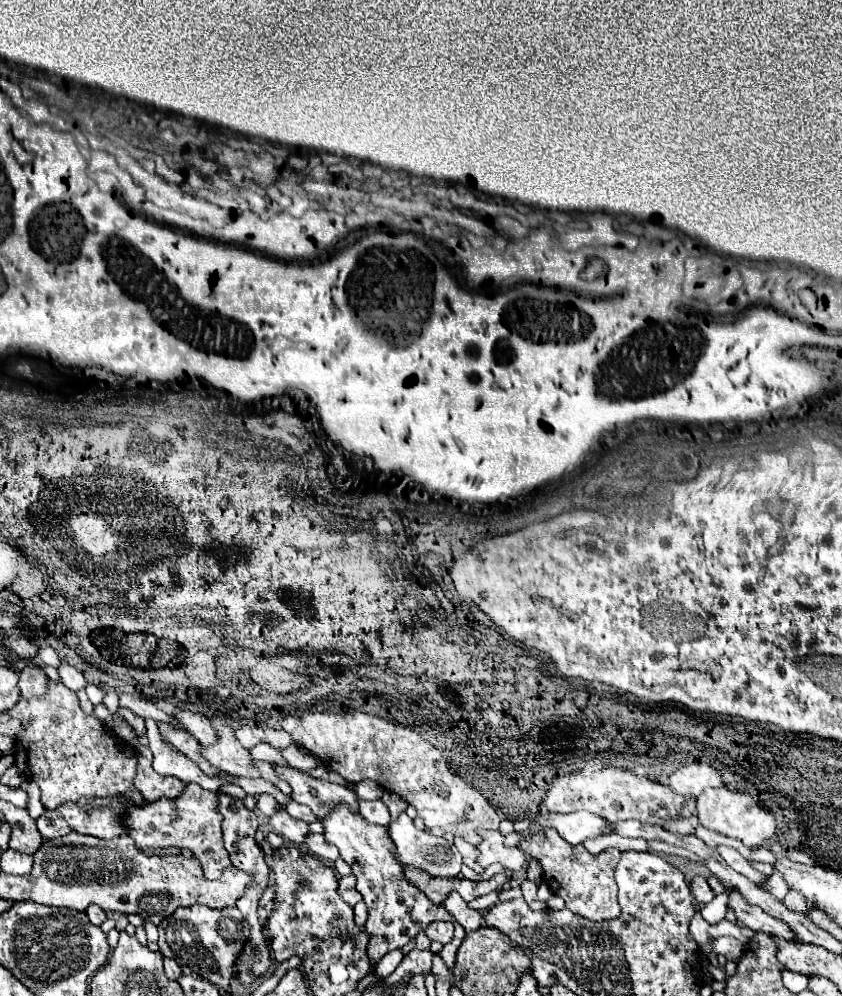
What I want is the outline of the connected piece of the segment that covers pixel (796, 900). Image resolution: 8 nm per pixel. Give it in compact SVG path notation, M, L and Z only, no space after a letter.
M790 890L786 896L786 908L798 914L808 914L814 906L804 898L804 894L800 894L798 890Z

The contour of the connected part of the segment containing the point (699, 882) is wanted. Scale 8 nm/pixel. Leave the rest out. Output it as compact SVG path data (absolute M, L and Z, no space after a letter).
M696 876L696 878L692 880L692 894L694 894L694 898L696 898L700 904L708 904L708 902L712 902L712 898L714 898L712 888L708 886L706 878L702 878L702 876Z

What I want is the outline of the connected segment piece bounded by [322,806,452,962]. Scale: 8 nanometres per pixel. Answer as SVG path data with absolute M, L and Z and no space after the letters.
M336 806L322 824L326 842L340 850L340 856L352 866L352 872L358 878L356 888L368 906L366 932L370 934L368 956L372 962L378 962L390 950L406 946L418 932L424 932L430 922L452 920L444 906L430 902L412 882L406 880L404 866L396 860L396 846L392 846L386 826L366 822L360 814L352 814L348 806Z

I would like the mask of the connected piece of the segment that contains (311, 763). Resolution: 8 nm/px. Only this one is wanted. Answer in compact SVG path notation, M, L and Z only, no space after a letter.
M290 744L288 748L282 748L280 754L290 762L290 766L294 768L300 768L300 770L312 770L318 766L318 760L314 754L310 754L308 750L296 746L296 744Z

